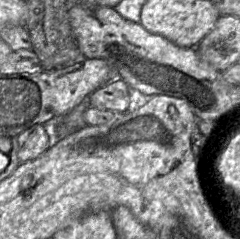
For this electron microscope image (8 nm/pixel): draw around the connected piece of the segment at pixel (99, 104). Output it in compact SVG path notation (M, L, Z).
M117 78L92 92L87 103L97 109L117 114L125 113L130 107L130 87L125 81Z

